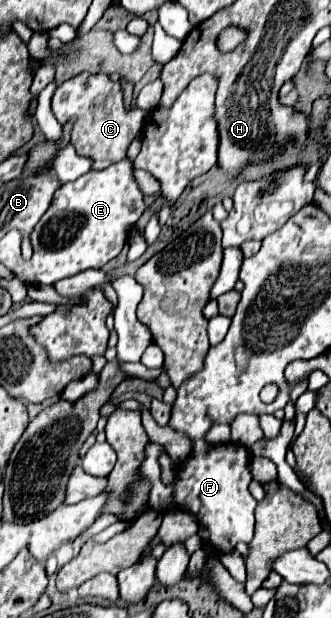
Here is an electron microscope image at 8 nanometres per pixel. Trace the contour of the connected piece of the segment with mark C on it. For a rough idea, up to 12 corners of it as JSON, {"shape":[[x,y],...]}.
{"shape":[[82,72],[54,92],[72,146],[106,168],[124,160],[148,112],[120,82]]}

